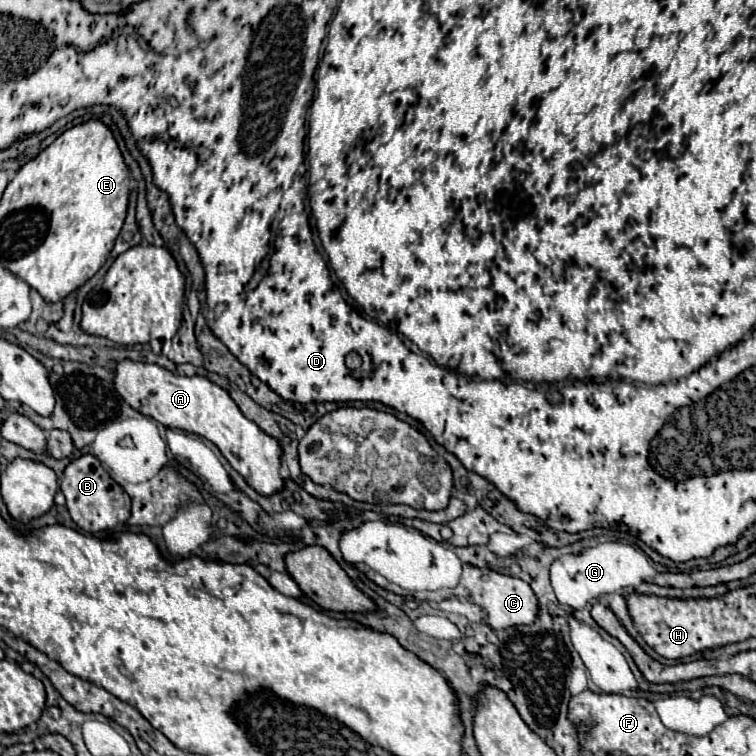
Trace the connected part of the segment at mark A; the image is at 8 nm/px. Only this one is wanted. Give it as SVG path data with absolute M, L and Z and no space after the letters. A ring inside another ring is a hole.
M122 360L114 368L116 392L140 414L154 418L168 428L180 428L184 432L198 434L214 442L230 466L244 476L248 486L268 496L282 490L284 480L280 476L280 446L278 442L250 422L230 394L210 382L204 376L178 376L158 364Z

